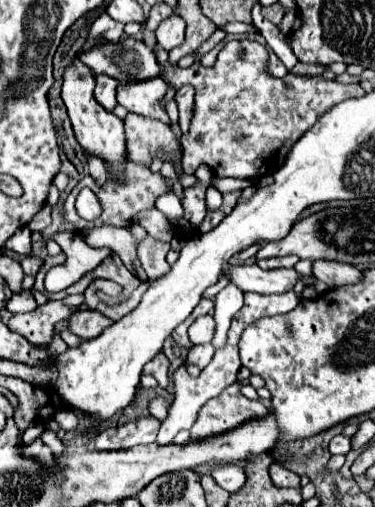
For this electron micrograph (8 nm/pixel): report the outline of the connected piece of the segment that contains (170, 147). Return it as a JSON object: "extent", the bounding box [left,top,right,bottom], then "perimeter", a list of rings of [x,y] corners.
{"extent":[125,113,182,165],"perimeter":[[[127,113],[125,137],[127,137],[127,157],[131,161],[141,161],[149,165],[157,147],[163,147],[164,161],[173,161],[173,163],[181,161],[182,154],[178,151],[180,149],[179,140],[173,135],[169,125],[157,119]]]}

